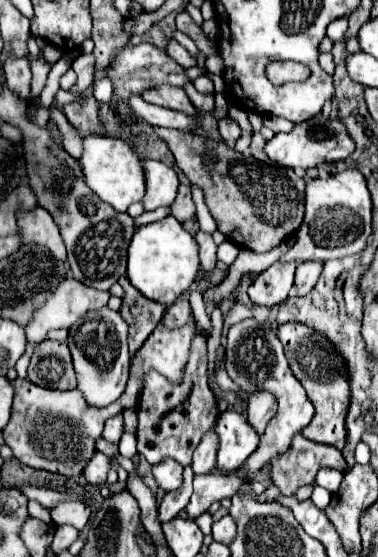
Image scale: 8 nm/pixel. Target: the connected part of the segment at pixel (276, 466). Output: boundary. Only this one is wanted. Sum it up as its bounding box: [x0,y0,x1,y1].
[269,433,347,495]

